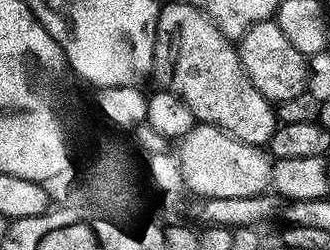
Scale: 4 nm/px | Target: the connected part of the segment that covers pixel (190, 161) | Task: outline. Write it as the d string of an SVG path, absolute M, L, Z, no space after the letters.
M199 123L184 139L178 140L177 154L184 188L200 199L253 197L264 194L271 186L272 160L268 152L234 139L211 123Z

